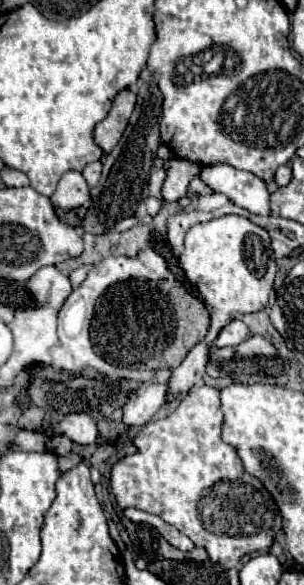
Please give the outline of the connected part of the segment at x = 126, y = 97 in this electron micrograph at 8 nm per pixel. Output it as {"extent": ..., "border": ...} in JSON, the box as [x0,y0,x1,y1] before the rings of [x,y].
{"extent":[94,88,136,152],"border":[[[126,88],[122,92],[118,92],[108,116],[96,124],[94,140],[104,152],[110,152],[116,146],[116,142],[120,140],[120,136],[128,124],[128,118],[134,110],[134,104],[136,104],[136,94],[132,90]]]}

